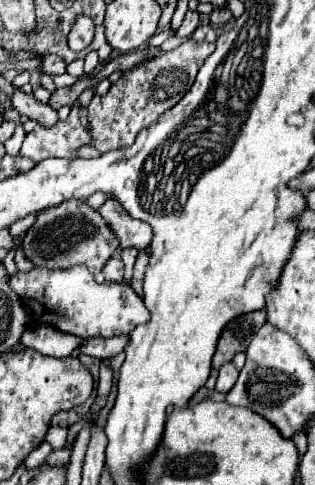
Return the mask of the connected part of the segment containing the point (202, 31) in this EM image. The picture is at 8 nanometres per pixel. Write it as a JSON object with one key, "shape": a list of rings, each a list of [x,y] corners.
{"shape":[[[199,25],[192,34],[192,38],[195,41],[206,41],[209,43],[215,42],[217,37],[217,33],[215,33],[215,29],[211,25]]]}

